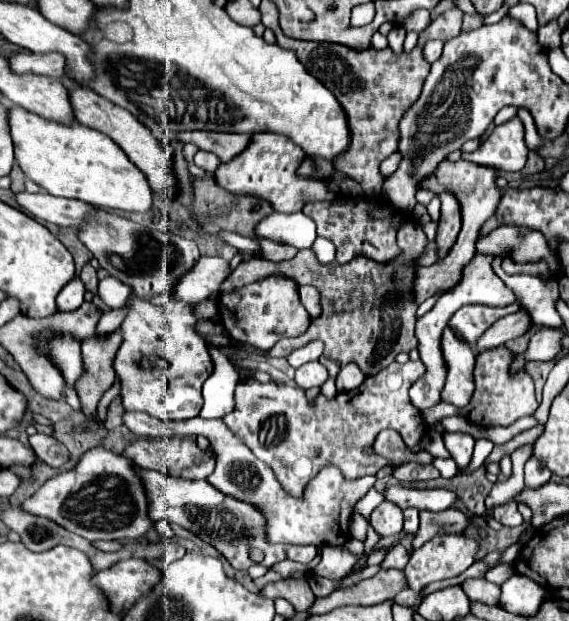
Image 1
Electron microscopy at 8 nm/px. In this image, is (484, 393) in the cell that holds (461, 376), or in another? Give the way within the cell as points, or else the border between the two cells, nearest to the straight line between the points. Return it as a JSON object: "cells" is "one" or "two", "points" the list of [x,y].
{"cells":"two","points":[[441,400],[446,400],[448,403],[459,408],[466,408],[466,405],[469,405],[475,389],[473,380],[475,356]]}

